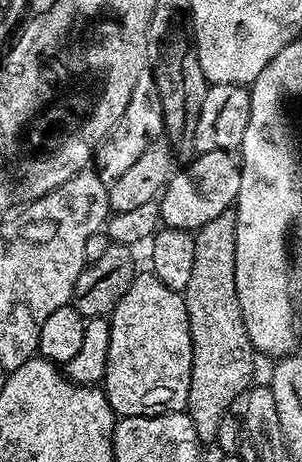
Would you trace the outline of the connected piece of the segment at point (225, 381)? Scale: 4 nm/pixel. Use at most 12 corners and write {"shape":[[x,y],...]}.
{"shape":[[235,210],[194,230],[181,290],[200,441],[252,384]]}

